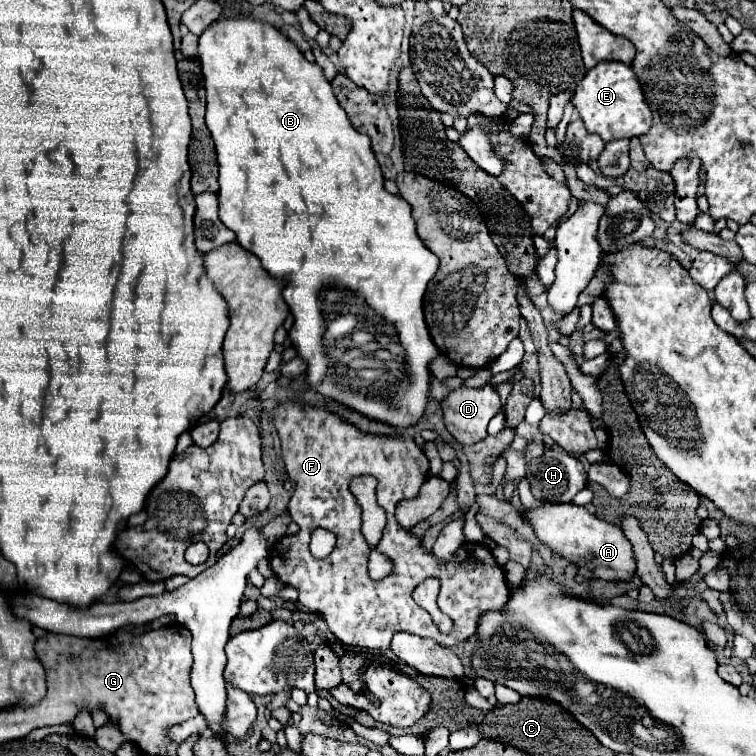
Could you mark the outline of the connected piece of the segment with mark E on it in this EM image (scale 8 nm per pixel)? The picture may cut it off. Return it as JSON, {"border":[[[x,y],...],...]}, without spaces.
{"border":[[[601,62],[593,66],[577,84],[573,106],[585,122],[585,128],[591,134],[599,134],[605,142],[641,136],[651,128],[651,110],[645,104],[639,80],[635,78],[633,68],[623,62]]]}

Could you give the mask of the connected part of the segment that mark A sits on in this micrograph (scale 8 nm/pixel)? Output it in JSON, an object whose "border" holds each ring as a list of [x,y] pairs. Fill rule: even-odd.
{"border":[[[543,504],[533,510],[521,512],[537,534],[537,538],[555,554],[577,566],[587,566],[597,578],[603,580],[629,580],[635,574],[635,556],[631,542],[615,524],[599,520],[589,514],[585,506],[577,504]]]}

